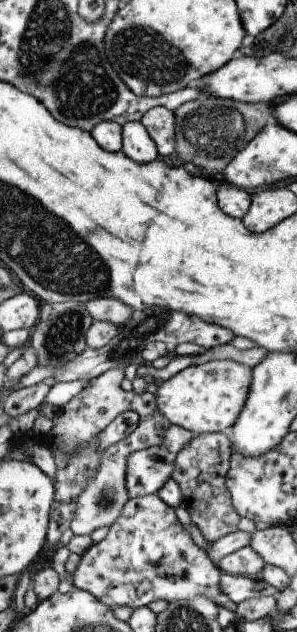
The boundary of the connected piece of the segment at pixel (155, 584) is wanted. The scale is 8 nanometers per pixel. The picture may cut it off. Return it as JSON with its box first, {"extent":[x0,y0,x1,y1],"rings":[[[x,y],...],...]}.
{"extent":[72,493,228,610],"rings":[[[157,493],[129,498],[121,508],[118,518],[108,527],[102,540],[92,543],[79,556],[78,564],[74,569],[72,580],[73,588],[79,588],[99,601],[109,609],[117,606],[128,606],[132,610],[147,606],[153,600],[180,601],[190,600],[195,596],[203,596],[211,600],[218,607],[220,603],[228,601],[227,596],[219,591],[219,579],[222,572],[212,562],[206,552],[196,546],[178,519],[174,509],[170,508]]]}

